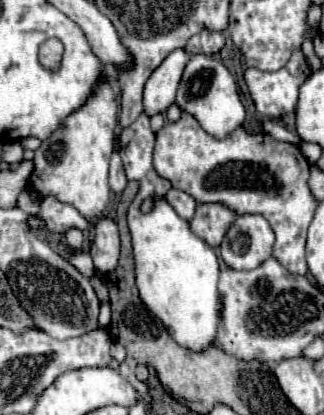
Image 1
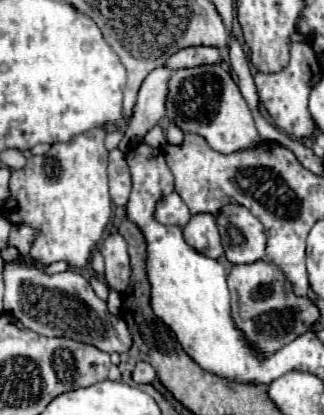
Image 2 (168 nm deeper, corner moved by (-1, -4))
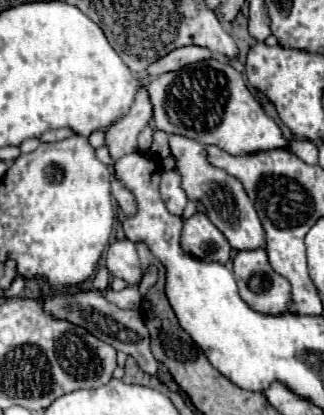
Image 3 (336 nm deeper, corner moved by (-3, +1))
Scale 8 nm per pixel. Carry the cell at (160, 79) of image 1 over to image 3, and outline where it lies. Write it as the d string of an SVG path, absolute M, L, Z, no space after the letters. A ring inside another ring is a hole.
M143 89L139 91L137 101L133 103L133 109L105 131L105 145L113 161L117 161L123 155L137 153L139 149L137 135L145 125L149 125L151 113L153 113L153 107L149 105L149 95Z

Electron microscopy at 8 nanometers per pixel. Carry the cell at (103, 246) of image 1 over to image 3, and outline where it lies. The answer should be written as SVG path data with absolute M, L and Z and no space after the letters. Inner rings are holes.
M129 239L111 243L107 251L107 269L113 277L125 279L129 285L137 285L141 281L143 271L141 271L135 243L131 243Z

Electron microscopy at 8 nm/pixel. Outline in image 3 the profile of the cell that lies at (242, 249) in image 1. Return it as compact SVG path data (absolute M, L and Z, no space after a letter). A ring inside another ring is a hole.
M169 135L169 147L171 155L175 159L175 169L181 175L181 187L187 193L191 201L197 201L199 211L203 211L213 225L227 237L229 245L237 251L245 249L259 249L265 245L265 233L261 227L261 221L257 217L257 211L247 197L241 181L227 171L213 167L207 159L207 153L203 145L199 145L193 139L181 137L181 135Z

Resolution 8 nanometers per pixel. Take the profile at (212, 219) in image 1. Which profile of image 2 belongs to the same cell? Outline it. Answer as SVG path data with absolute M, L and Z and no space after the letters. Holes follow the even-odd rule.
M195 214L189 224L183 228L183 236L189 246L207 254L211 258L219 258L223 254L223 246L219 240L217 220L213 214Z

